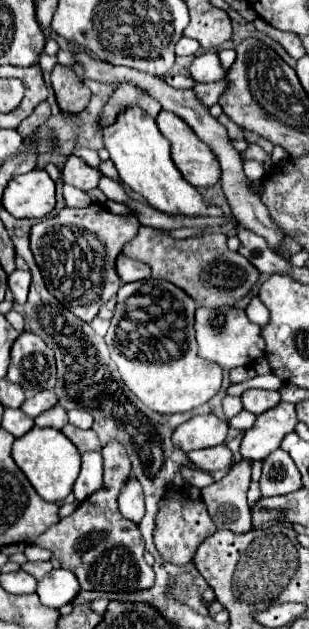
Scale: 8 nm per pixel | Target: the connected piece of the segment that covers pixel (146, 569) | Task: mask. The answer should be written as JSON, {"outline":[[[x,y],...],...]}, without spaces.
{"outline":[[[117,440],[107,442],[101,448],[105,474],[103,484],[89,500],[83,500],[81,506],[59,524],[51,526],[35,542],[41,548],[53,552],[63,568],[69,568],[83,590],[115,590],[115,592],[133,592],[151,588],[155,580],[153,568],[143,560],[143,536],[131,520],[123,518],[117,506],[117,496],[125,486],[125,480],[131,478],[131,460],[125,452],[125,446]]]}

